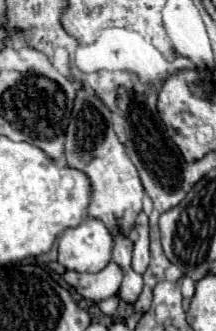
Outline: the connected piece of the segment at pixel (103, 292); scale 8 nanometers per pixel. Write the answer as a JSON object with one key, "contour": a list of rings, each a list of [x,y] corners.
{"contour":[[[109,262],[101,272],[95,274],[79,274],[79,272],[65,272],[65,282],[71,284],[85,300],[89,302],[101,302],[117,294],[121,280],[123,280],[123,270],[119,264]]]}

